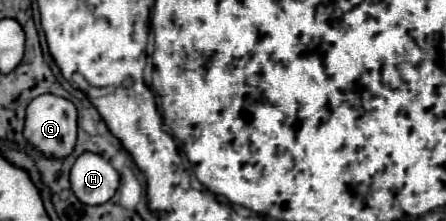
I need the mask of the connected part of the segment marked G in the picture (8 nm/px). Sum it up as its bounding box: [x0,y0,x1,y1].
[25,93,77,157]

